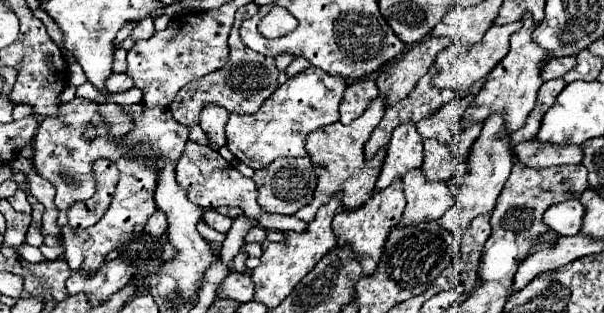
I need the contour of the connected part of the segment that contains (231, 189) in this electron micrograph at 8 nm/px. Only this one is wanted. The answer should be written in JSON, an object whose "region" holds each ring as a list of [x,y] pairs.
{"region":[[[186,141],[186,149],[182,159],[176,165],[176,183],[188,193],[188,199],[200,207],[220,207],[220,205],[228,205],[228,207],[240,207],[248,217],[258,219],[260,225],[264,225],[264,229],[278,229],[278,231],[304,231],[306,223],[296,219],[296,217],[288,217],[288,215],[270,215],[264,213],[260,209],[260,205],[256,203],[256,183],[248,177],[244,177],[238,169],[234,169],[216,149],[208,147],[208,145],[200,145],[194,141]]]}

